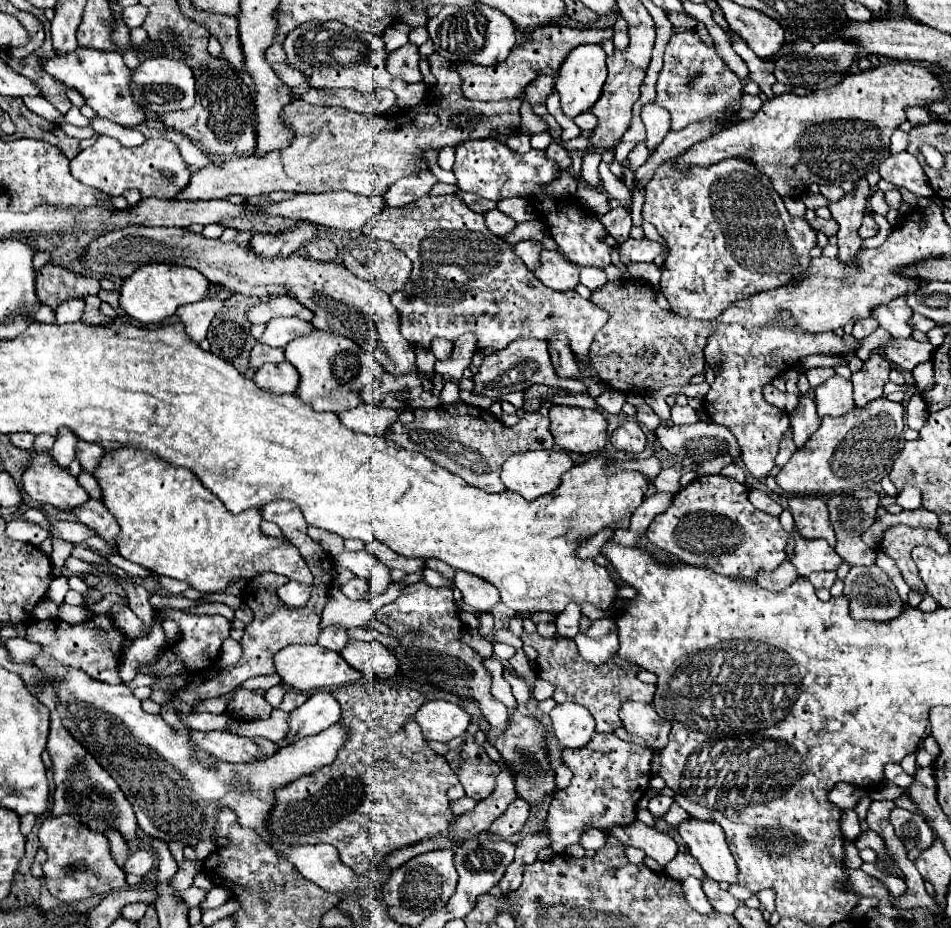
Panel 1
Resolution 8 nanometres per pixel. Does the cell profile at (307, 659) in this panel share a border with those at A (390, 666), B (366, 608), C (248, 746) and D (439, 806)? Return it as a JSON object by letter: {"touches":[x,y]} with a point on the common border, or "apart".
{"A":{"touches":[351,666]},"B":"apart","C":"apart","D":{"touches":[345,684]}}

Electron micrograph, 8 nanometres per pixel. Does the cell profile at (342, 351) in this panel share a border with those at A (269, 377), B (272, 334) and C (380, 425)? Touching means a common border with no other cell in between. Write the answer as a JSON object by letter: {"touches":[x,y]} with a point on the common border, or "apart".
{"A":{"touches":[297,371]},"B":{"touches":[299,336]},"C":{"touches":[350,408]}}

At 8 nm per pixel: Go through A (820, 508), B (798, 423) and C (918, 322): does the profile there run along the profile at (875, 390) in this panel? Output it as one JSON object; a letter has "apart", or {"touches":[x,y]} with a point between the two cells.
{"A":"apart","B":"apart","C":"apart"}

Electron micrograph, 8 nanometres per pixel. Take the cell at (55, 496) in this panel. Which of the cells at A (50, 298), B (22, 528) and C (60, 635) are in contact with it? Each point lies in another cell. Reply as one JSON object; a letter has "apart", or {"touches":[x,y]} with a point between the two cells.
{"A":"apart","B":"apart","C":"apart"}

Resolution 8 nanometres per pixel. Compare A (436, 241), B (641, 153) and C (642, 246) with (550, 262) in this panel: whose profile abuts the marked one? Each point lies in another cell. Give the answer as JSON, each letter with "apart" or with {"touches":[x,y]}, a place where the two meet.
{"A":{"touches":[550,287]},"B":"apart","C":"apart"}

